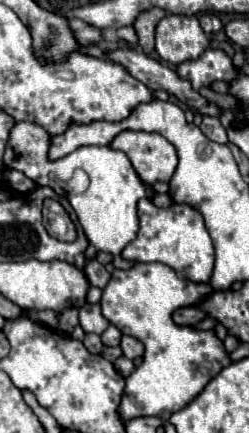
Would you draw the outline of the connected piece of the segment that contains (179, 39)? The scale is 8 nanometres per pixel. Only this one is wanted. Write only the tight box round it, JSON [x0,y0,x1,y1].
[155,16,209,64]

